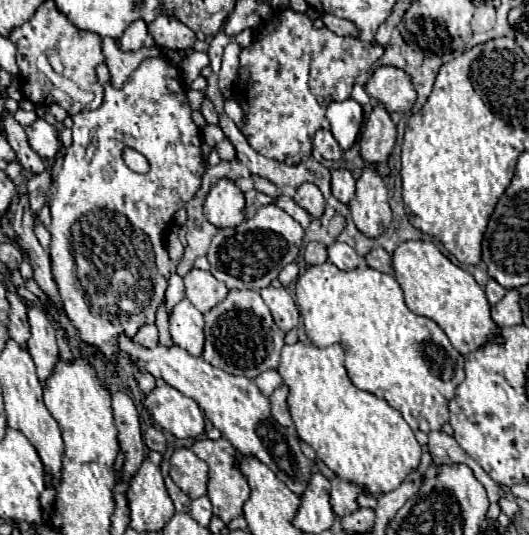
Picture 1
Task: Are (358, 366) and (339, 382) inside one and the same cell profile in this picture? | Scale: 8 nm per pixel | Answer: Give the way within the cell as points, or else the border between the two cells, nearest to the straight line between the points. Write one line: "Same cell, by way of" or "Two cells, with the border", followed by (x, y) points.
Two cells, with the border (345, 365), (346, 372), (356, 388), (364, 390), (364, 392), (370, 392), (376, 398), (386, 400), (394, 408)

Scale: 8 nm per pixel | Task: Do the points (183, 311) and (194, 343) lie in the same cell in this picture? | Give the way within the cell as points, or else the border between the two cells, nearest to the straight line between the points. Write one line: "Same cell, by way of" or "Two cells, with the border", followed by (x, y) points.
Same cell, by way of (185, 329)

